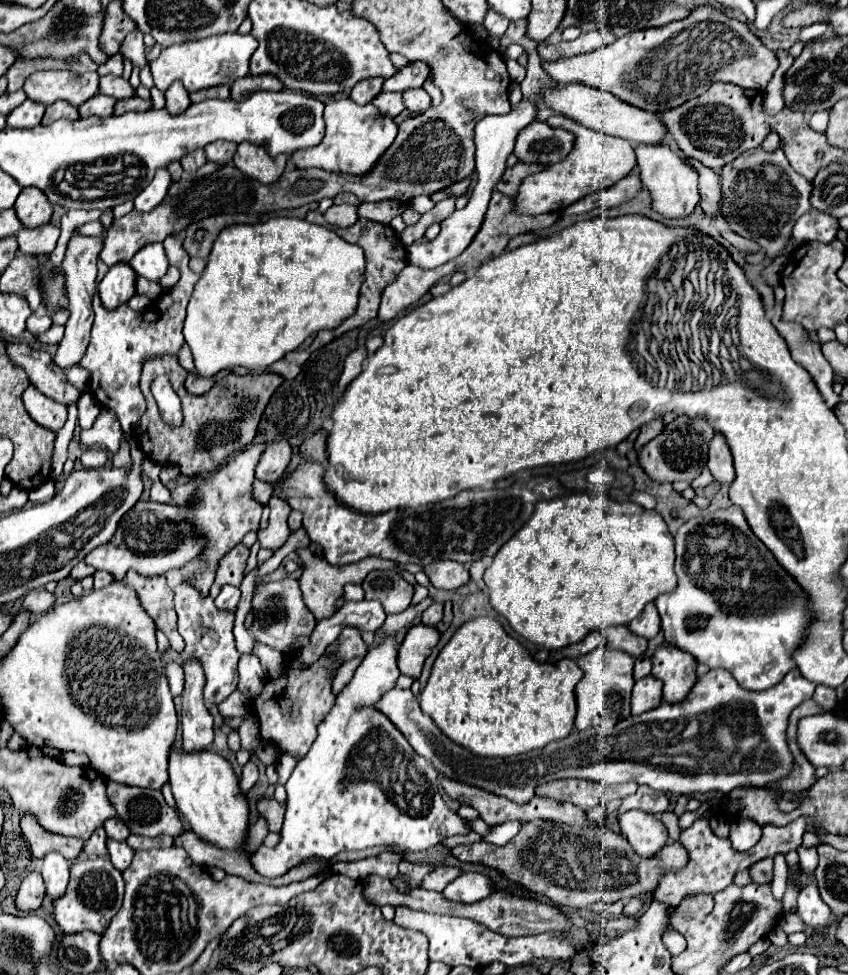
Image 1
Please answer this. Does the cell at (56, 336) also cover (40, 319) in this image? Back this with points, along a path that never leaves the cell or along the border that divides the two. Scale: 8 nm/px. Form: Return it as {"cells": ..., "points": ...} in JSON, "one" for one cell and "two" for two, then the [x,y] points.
{"cells":"two","points":[[35,334],[45,333],[53,324]]}

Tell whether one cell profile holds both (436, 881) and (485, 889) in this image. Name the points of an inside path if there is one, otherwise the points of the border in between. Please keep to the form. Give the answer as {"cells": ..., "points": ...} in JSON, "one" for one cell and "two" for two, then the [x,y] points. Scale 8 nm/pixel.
{"cells":"two","points":[[442,892],[450,883],[452,883],[452,881],[454,881],[454,879],[457,879],[461,875],[461,873]]}

